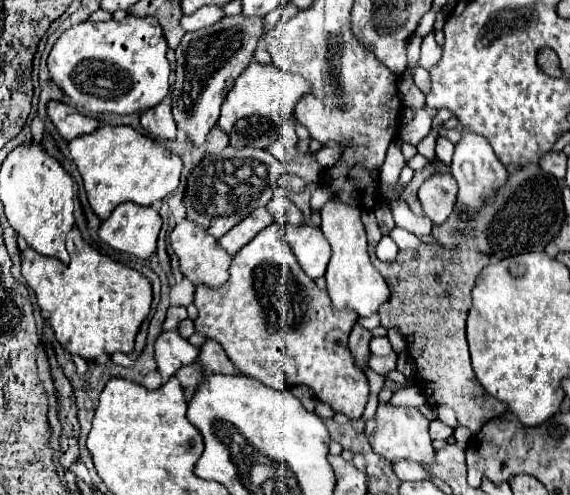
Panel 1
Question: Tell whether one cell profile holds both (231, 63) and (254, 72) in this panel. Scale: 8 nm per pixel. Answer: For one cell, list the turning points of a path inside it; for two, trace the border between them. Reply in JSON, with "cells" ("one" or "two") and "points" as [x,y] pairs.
{"cells":"two","points":[[218,123],[222,104],[225,102],[229,91],[233,89],[237,77],[254,60]]}

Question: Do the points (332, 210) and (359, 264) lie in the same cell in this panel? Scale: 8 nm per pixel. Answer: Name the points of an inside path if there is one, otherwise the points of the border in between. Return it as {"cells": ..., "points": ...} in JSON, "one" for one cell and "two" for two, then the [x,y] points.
{"cells":"one","points":[[359,253]]}

